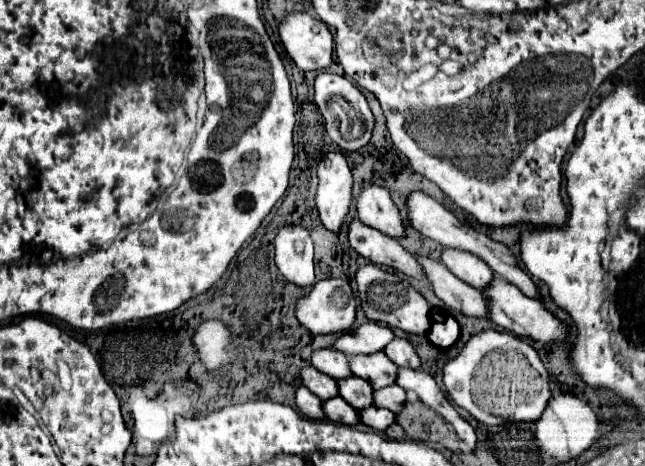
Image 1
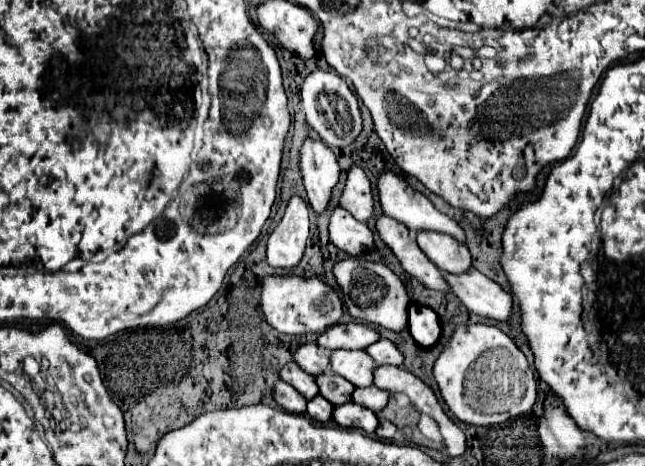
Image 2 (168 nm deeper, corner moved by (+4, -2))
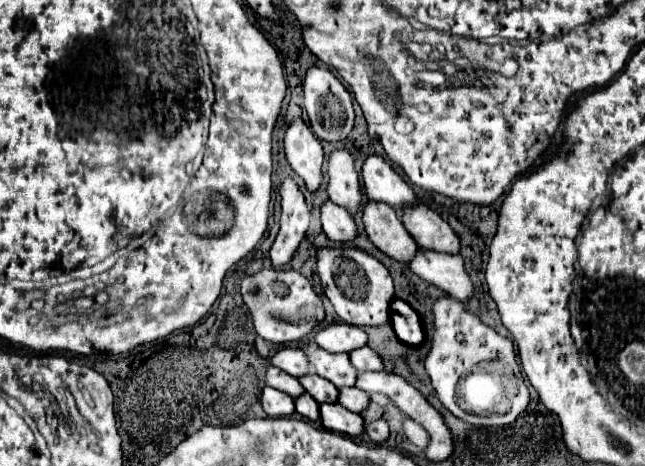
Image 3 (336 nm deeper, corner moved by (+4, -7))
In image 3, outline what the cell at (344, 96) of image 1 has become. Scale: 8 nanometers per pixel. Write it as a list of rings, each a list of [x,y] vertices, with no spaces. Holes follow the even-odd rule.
[[[312,66],[306,72],[304,78],[304,106],[310,118],[310,128],[312,132],[324,140],[324,142],[342,142],[348,138],[348,134],[354,128],[354,106],[352,106],[352,98],[348,94],[348,90],[344,88],[344,84],[328,70],[328,68],[320,68],[320,66]]]

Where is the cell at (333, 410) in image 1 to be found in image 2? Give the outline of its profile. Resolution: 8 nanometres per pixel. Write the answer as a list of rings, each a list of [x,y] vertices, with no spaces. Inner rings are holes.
[[[316,395],[314,399],[308,401],[306,413],[308,413],[314,421],[318,421],[318,423],[326,423],[326,421],[332,419],[332,409],[334,409],[332,403],[328,403],[322,395]]]

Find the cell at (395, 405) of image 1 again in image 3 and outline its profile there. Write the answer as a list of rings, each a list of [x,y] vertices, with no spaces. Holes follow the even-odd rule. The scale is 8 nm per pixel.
[[[356,386],[354,388],[342,388],[340,390],[340,404],[344,404],[344,408],[348,408],[350,412],[362,412],[368,408],[370,396]]]

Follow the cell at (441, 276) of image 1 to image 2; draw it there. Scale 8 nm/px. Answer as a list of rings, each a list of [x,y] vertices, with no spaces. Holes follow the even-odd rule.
[[[380,215],[376,217],[376,233],[392,249],[392,253],[398,257],[406,273],[416,277],[428,289],[448,291],[448,285],[444,283],[440,269],[420,251],[408,227],[396,223],[396,219],[388,219],[388,215]]]

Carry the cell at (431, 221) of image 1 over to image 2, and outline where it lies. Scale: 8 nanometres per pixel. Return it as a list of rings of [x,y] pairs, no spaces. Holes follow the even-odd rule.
[[[382,171],[378,175],[376,189],[378,189],[378,199],[380,199],[380,207],[382,207],[384,215],[404,223],[412,231],[422,231],[422,229],[424,231],[440,231],[440,233],[452,235],[452,237],[456,237],[458,241],[464,243],[464,231],[460,229],[460,225],[454,219],[442,215],[438,209],[434,209],[434,205],[430,203],[430,199],[426,195],[418,193],[416,189],[412,189],[404,179],[394,175],[392,171]]]

